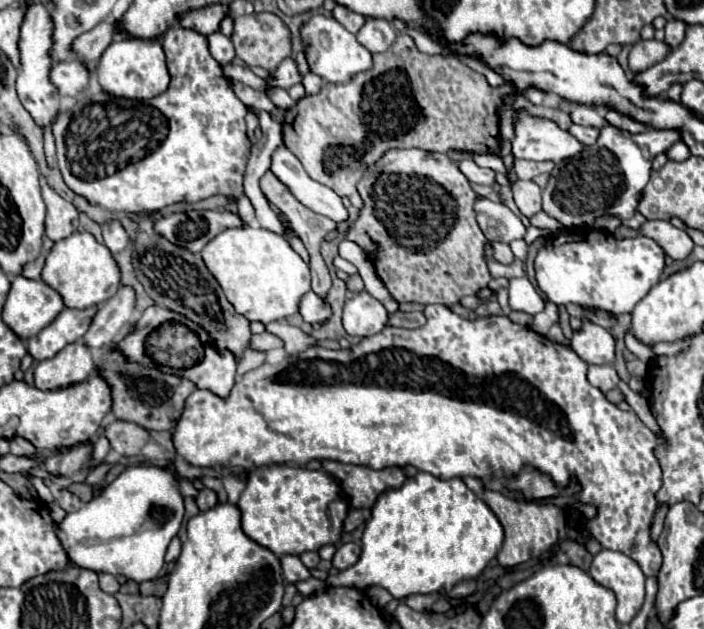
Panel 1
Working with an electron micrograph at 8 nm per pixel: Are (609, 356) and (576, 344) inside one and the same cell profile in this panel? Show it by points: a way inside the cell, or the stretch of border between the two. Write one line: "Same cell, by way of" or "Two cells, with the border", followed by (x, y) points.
Same cell, by way of (599, 340)

